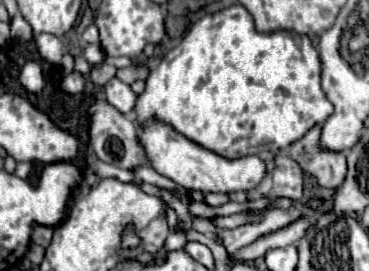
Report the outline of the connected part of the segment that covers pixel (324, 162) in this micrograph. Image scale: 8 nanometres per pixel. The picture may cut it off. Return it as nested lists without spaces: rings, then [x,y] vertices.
[[[314,125],[302,139],[290,145],[290,155],[298,165],[314,175],[322,187],[336,189],[342,185],[346,175],[346,157],[344,153],[334,153],[322,149],[320,145],[322,125]]]

